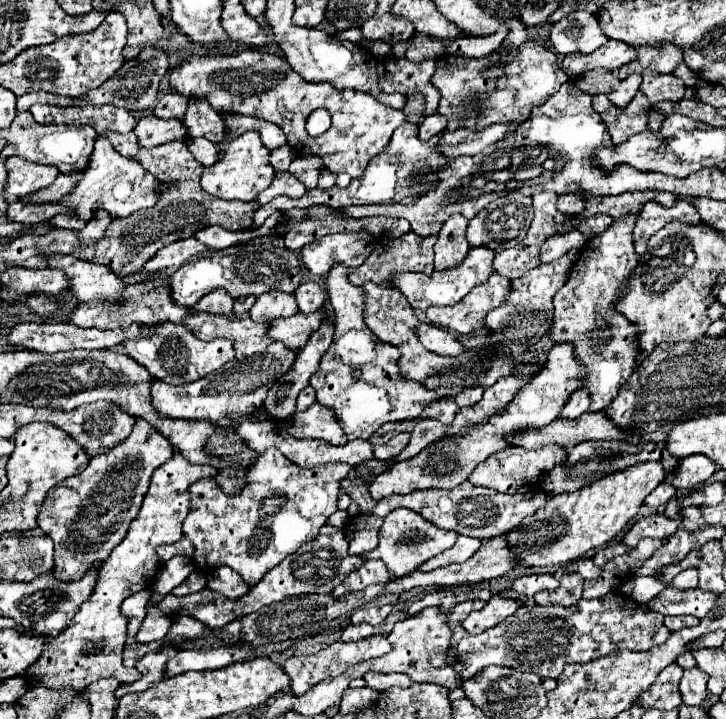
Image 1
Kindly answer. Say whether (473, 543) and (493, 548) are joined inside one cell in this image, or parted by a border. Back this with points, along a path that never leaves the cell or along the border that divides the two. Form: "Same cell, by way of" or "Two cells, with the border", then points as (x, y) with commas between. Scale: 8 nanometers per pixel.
Two cells, with the border (418, 569), (423, 572), (430, 572), (431, 570), (450, 566), (454, 563), (466, 562), (479, 550), (482, 541)

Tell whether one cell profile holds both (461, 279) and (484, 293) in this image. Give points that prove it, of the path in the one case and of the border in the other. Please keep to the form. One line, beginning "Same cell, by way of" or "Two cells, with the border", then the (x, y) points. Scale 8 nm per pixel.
Two cells, with the border (426, 311), (431, 306), (457, 304), (475, 286), (486, 282), (496, 273)

